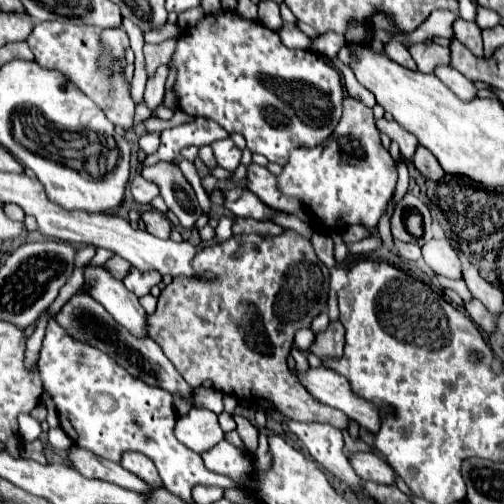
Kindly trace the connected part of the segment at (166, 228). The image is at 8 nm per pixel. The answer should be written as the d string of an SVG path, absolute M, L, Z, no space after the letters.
M148 209L142 213L142 221L146 225L146 231L154 237L168 239L170 237L170 221L156 209Z

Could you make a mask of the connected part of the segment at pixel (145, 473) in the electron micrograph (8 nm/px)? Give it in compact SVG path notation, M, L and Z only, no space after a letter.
M124 453L122 457L122 463L120 463L124 469L128 469L130 473L138 475L142 481L146 481L148 485L158 485L162 487L162 481L160 481L160 475L156 473L156 467L152 465L152 461L148 461L148 457L144 457L142 453Z

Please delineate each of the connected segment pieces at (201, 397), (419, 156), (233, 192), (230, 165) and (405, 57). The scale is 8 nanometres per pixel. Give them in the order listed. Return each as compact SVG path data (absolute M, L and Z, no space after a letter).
M196 387L192 391L192 401L194 401L194 405L202 405L204 409L210 409L216 415L220 415L224 411L222 393L218 393L214 387Z
M418 147L416 155L412 157L412 163L414 163L414 167L416 167L426 179L442 181L444 175L446 175L444 169L440 167L440 163L436 161L436 157L434 157L428 149L424 149L424 147Z
M228 189L224 191L224 207L236 217L252 217L258 221L268 221L276 215L274 209L264 205L248 189Z
M220 139L212 143L212 151L216 157L216 163L226 169L226 171L234 171L240 165L240 155L242 151L236 149L236 145L232 143L232 139Z
M390 41L390 43L388 43L384 49L386 49L388 57L390 57L394 63L404 65L406 69L416 71L416 63L414 63L414 59L410 57L410 53L408 53L408 49L406 49L404 45L400 45L398 41Z

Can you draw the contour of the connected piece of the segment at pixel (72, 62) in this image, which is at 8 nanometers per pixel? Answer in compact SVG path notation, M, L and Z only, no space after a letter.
M48 21L48 23L36 23L34 31L28 37L28 45L36 57L36 63L46 69L58 69L66 77L70 77L72 83L76 83L84 95L88 95L102 111L104 115L124 129L130 129L134 123L134 101L128 91L128 83L124 81L122 71L114 71L112 77L104 77L98 59L100 59L100 31L92 25L72 25L72 23L60 23L60 21Z

